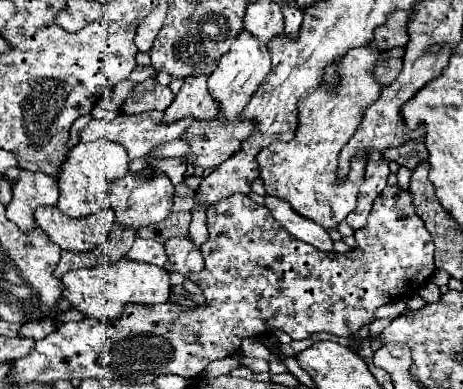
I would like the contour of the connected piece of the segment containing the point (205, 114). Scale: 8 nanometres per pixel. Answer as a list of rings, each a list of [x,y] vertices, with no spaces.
[[[194,76],[184,80],[182,90],[176,94],[174,102],[164,112],[164,122],[172,124],[182,118],[194,118],[194,120],[212,120],[216,118],[216,100],[208,94],[206,88],[208,76]]]

